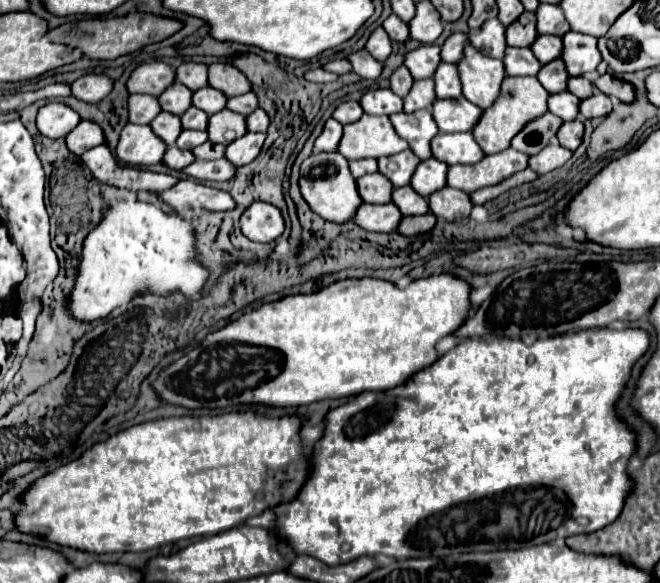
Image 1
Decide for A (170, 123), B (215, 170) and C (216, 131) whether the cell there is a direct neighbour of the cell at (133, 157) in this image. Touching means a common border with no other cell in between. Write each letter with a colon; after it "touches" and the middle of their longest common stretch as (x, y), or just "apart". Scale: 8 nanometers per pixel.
A: touches (159, 135)
B: apart
C: apart

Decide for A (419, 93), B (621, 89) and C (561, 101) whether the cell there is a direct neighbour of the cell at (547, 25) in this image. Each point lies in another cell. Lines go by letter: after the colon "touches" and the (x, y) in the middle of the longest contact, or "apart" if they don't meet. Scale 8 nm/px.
A: apart
B: apart
C: apart

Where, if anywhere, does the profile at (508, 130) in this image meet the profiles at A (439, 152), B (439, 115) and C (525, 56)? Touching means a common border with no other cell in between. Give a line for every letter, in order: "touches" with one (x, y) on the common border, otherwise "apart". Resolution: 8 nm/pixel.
A: touches (478, 143)
B: touches (478, 121)
C: touches (522, 75)

